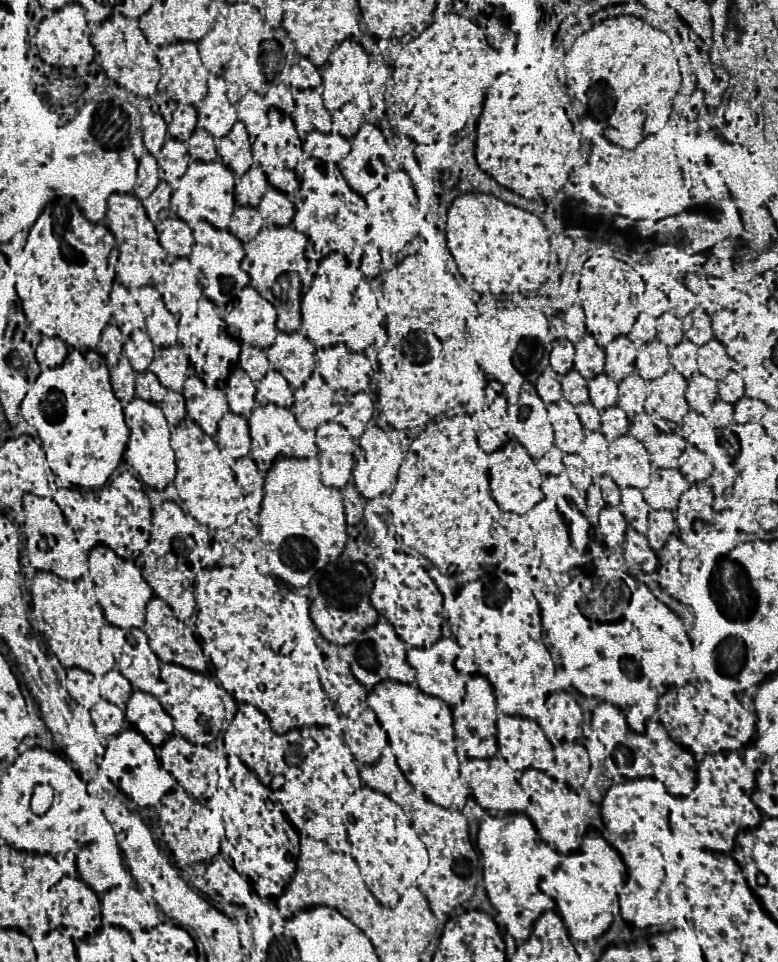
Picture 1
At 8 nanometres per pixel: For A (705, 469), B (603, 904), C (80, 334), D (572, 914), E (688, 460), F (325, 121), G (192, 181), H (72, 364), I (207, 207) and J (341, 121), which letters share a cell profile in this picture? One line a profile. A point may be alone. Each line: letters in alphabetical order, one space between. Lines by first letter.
A E
B D
C
F
G I
H
J

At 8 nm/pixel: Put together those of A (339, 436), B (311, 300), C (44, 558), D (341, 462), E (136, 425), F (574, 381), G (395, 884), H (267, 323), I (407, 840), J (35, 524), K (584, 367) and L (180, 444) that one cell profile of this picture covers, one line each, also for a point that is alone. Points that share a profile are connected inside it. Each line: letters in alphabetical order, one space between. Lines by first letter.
A D
B
C J
E
F
G I
H
K
L

